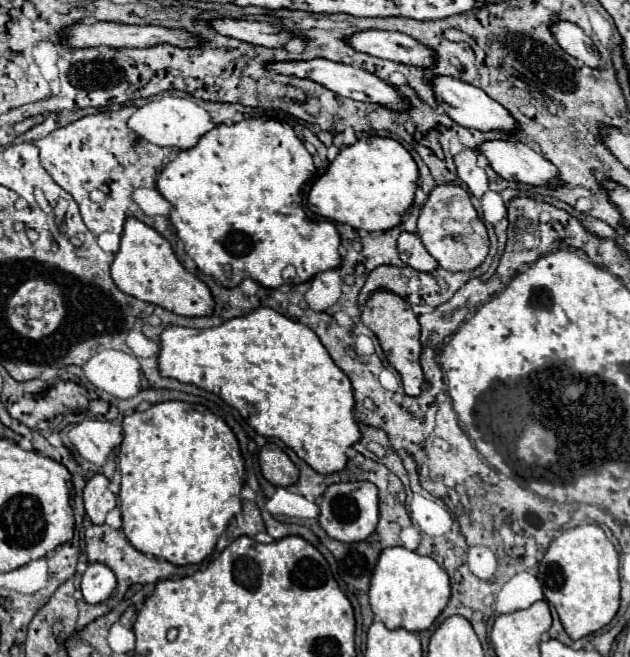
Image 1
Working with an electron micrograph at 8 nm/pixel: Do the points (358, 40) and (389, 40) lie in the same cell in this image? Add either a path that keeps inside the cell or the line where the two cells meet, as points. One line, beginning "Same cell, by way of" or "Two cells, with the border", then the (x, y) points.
Same cell, by way of (374, 40)

